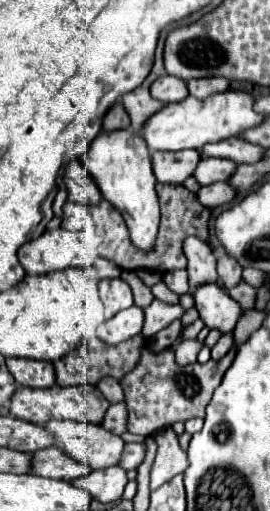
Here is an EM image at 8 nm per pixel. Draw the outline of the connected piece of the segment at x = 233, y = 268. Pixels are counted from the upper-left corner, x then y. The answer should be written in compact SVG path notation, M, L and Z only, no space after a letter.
M221 256L217 260L217 272L219 272L219 282L225 290L231 290L241 282L241 272L243 268L231 258L231 256Z

